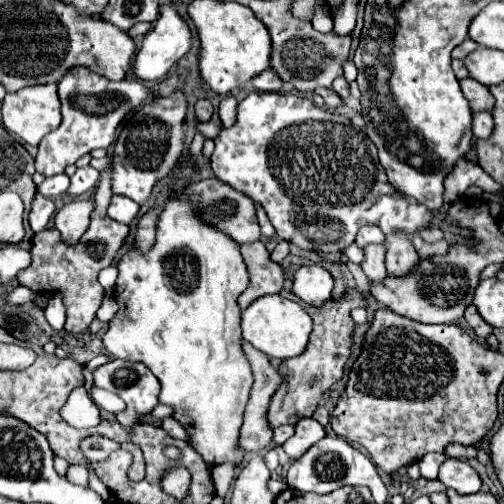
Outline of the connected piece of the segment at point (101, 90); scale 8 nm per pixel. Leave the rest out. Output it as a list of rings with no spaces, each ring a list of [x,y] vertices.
[[[86,68],[70,70],[58,84],[58,94],[62,102],[62,124],[58,130],[42,138],[36,156],[36,170],[62,174],[68,164],[74,164],[80,156],[94,148],[108,148],[116,140],[116,128],[122,118],[138,110],[146,100],[146,88],[138,80],[110,82]]]

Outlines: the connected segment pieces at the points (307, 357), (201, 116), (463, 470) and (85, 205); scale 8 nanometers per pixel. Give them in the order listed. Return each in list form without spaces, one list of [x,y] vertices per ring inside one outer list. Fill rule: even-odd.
[[[352,288],[350,296],[336,300],[328,300],[324,306],[314,308],[310,304],[304,304],[302,300],[298,300],[292,292],[282,290],[282,296],[298,302],[314,320],[314,328],[310,334],[310,342],[308,348],[294,358],[282,360],[278,366],[278,372],[284,376],[282,386],[278,388],[278,392],[272,396],[270,408],[268,408],[268,422],[272,428],[280,426],[280,424],[296,424],[300,418],[304,416],[312,416],[312,412],[318,408],[322,396],[330,390],[332,384],[336,384],[338,380],[342,380],[344,376],[344,366],[352,354],[352,346],[354,346],[354,322],[350,318],[350,312],[354,308],[366,308],[366,296],[358,290]]]
[[[202,98],[202,100],[196,102],[194,112],[196,112],[196,118],[198,118],[200,122],[208,122],[210,116],[214,114],[214,108],[212,108],[212,104],[210,104],[206,98]]]
[[[448,458],[440,466],[438,480],[446,488],[454,488],[458,494],[476,494],[482,486],[478,472],[468,462],[454,460],[454,458]]]
[[[72,200],[56,212],[54,224],[66,244],[76,244],[80,240],[80,236],[86,232],[88,224],[90,224],[92,208],[94,206],[90,200]]]

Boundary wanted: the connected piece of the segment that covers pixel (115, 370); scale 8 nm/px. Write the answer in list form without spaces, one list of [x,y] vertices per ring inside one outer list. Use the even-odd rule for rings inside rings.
[[[110,360],[94,370],[94,386],[110,390],[118,394],[126,402],[126,410],[118,414],[116,418],[124,424],[124,428],[132,428],[138,424],[138,420],[158,404],[158,394],[160,394],[160,384],[158,378],[142,364],[142,362],[128,362],[128,360]]]

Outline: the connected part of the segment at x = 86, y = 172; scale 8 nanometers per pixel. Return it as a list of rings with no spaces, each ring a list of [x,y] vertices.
[[[84,166],[84,168],[78,168],[76,174],[72,176],[72,186],[70,186],[70,196],[80,196],[84,192],[88,192],[90,188],[96,186],[98,182],[98,176],[100,172],[92,166]]]

